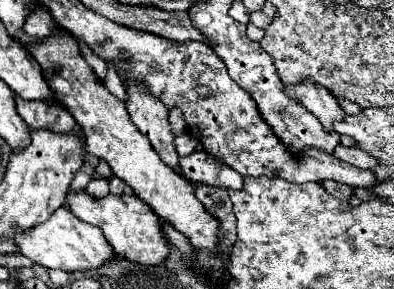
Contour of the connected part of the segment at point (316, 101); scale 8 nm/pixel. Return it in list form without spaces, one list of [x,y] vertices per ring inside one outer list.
[[[299,84],[299,88],[285,86],[285,92],[289,96],[295,96],[309,112],[317,116],[317,120],[323,124],[327,132],[333,132],[333,124],[345,120],[343,108],[337,104],[337,100],[323,88],[315,88],[315,84]]]

